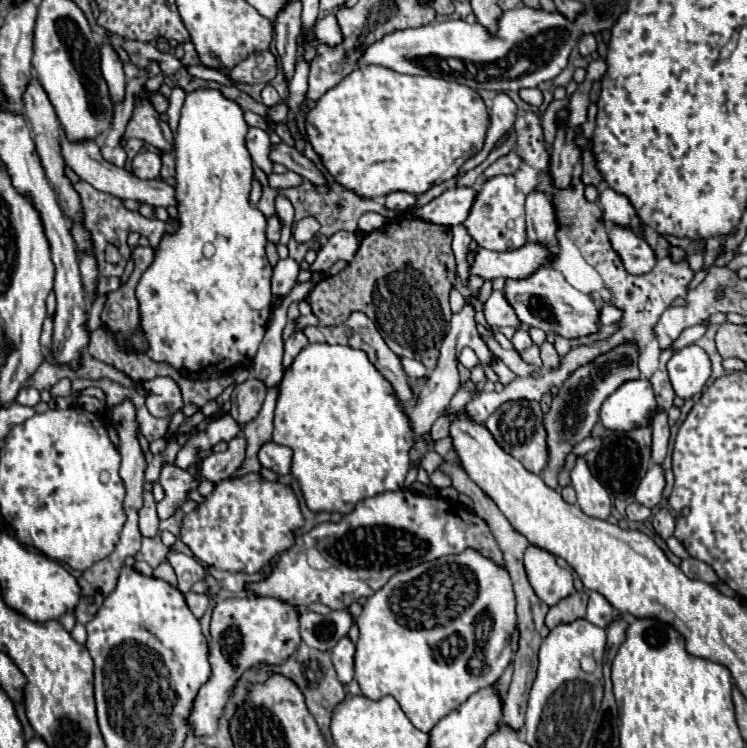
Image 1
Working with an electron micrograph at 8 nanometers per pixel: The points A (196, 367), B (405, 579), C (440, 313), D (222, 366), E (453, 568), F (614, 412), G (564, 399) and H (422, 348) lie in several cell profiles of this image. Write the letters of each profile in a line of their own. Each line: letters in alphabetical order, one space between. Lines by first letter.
A D
B E
C H
F
G

